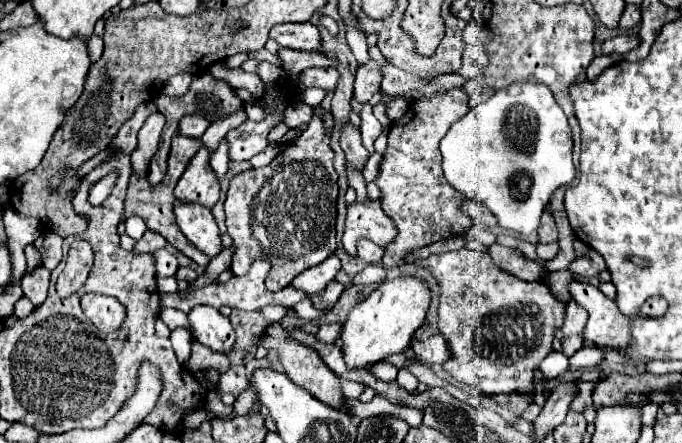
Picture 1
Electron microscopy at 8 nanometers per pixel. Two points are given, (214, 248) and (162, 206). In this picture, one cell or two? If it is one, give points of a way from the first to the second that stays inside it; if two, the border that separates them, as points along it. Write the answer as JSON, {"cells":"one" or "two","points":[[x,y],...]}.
{"cells":"two","points":[[176,200],[173,210],[178,227],[182,230],[185,238],[189,239],[189,242],[194,243],[202,253],[209,255],[211,258]]}

